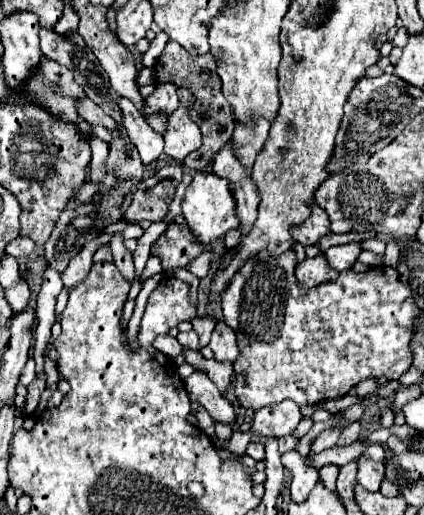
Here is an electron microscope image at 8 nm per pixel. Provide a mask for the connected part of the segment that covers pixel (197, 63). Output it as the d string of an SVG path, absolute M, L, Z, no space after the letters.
M173 40L167 42L161 58L157 60L155 64L155 76L157 76L157 82L173 82L175 86L185 86L189 88L195 96L197 96L197 104L193 110L191 110L191 118L199 124L201 132L203 132L203 144L197 152L189 154L185 160L183 160L183 166L191 168L191 170L203 170L211 160L213 156L227 144L231 142L231 136L233 136L233 126L235 126L235 116L233 116L233 110L231 106L227 106L225 102L225 96L221 94L221 78L217 76L215 72L215 60L211 54L203 54L203 56L191 56L187 50L183 50L181 46L175 46Z

